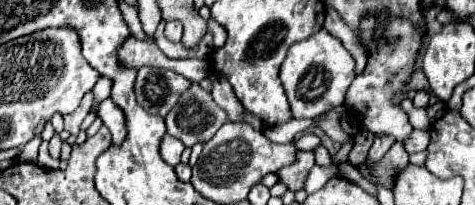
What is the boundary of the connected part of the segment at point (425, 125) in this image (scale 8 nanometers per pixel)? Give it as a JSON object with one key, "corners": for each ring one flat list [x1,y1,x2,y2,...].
{"corners":[[406,99,406,101,402,101,402,109,408,113,408,117,410,117,410,121,412,121,414,129,430,129,431,123,425,108,416,109,416,107,412,105,412,101,410,101,410,99]]}

